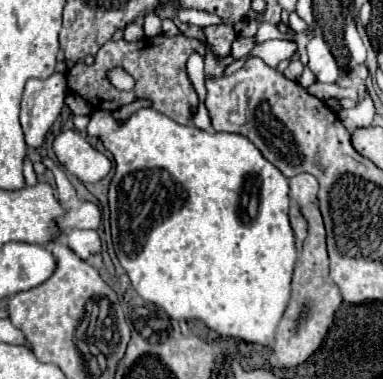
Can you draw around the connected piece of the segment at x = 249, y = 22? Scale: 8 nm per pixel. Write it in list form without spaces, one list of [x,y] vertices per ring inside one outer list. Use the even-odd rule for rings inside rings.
[[[246,18],[246,20],[242,20],[242,22],[236,24],[236,32],[240,36],[254,36],[256,28],[258,28],[258,22],[254,18]]]

